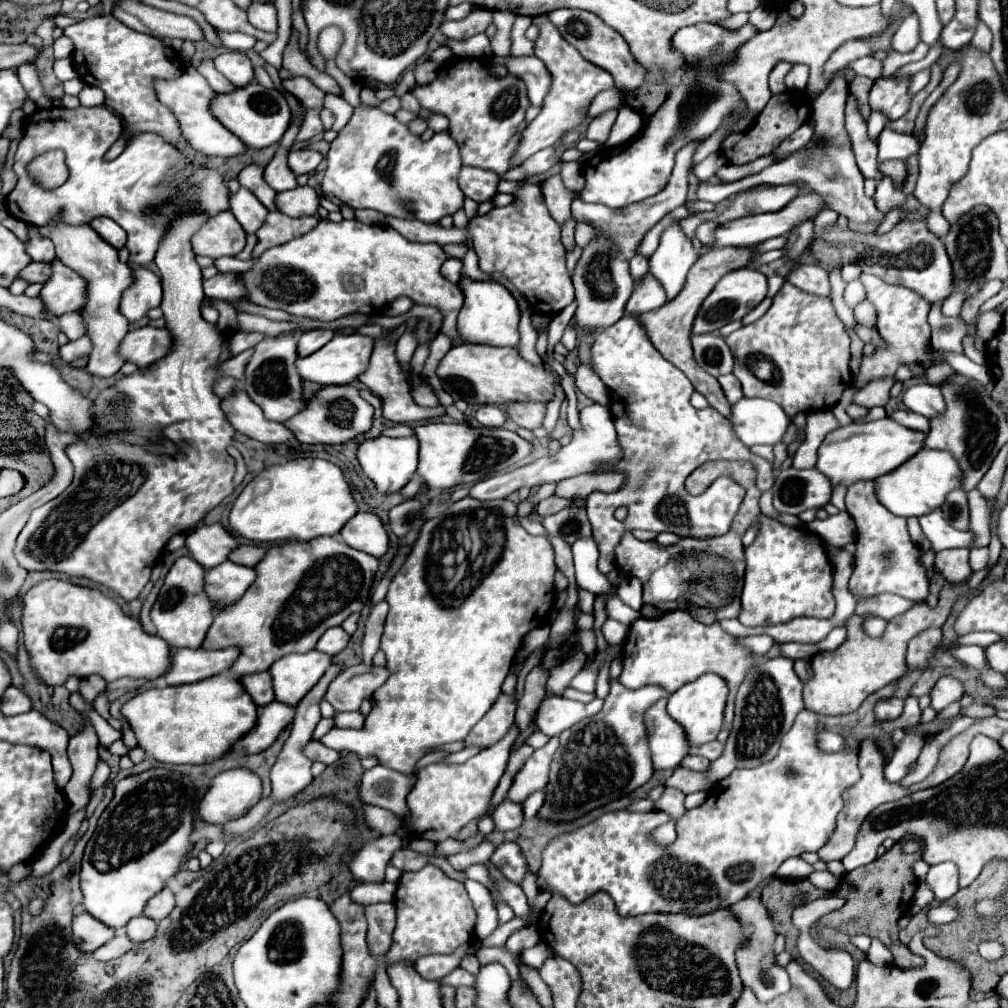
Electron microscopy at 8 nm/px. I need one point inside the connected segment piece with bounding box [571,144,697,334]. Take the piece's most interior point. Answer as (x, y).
(602, 282)

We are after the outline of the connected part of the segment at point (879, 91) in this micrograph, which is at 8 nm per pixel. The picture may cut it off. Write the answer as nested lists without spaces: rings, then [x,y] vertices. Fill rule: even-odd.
[[[893,76],[893,78],[879,78],[875,80],[869,104],[873,110],[883,112],[889,120],[899,120],[909,112],[913,96],[909,94],[909,76]]]

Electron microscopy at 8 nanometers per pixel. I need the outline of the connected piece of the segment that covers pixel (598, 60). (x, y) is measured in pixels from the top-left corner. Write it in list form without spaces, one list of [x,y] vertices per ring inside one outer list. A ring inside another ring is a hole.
[[[563,8],[563,10],[553,10],[549,14],[549,18],[557,26],[561,36],[569,44],[573,44],[589,62],[593,62],[599,68],[611,72],[611,76],[615,78],[615,86],[619,90],[633,90],[639,84],[643,84],[645,74],[647,74],[645,68],[635,62],[635,58],[631,56],[623,36],[617,30],[609,28],[599,16],[595,16],[595,14],[587,12],[587,10],[567,10],[567,8]]]

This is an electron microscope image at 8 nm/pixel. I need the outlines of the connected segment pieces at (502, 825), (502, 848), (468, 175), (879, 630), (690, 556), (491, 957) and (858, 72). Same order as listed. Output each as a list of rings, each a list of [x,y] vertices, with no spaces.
[[[505,798],[497,808],[495,812],[491,814],[493,822],[495,822],[495,830],[513,830],[513,828],[519,828],[521,822],[523,822],[523,806]]]
[[[503,842],[497,846],[497,850],[491,856],[493,864],[499,864],[499,868],[503,868],[503,874],[507,878],[517,880],[517,884],[521,884],[523,876],[525,876],[525,860],[519,854],[519,846],[515,842]]]
[[[463,166],[457,178],[457,184],[463,190],[463,194],[475,202],[493,198],[497,193],[499,181],[496,173],[473,166]]]
[[[867,614],[865,620],[863,620],[863,630],[867,636],[871,638],[881,638],[883,632],[887,628],[887,620],[879,618],[879,616],[873,616],[873,614]]]
[[[749,488],[741,508],[727,534],[719,538],[681,538],[673,546],[659,546],[657,542],[641,542],[632,532],[623,535],[615,558],[625,574],[633,574],[643,584],[643,604],[655,606],[663,612],[687,610],[697,622],[715,624],[725,618],[737,618],[741,612],[741,590],[745,576],[745,548],[741,538],[747,526],[759,516],[759,488]]]
[[[481,948],[481,950],[477,952],[477,958],[479,958],[479,962],[481,962],[481,964],[501,962],[501,964],[507,968],[507,972],[509,972],[511,980],[521,980],[521,982],[525,984],[523,976],[519,974],[519,968],[517,968],[515,960],[511,958],[511,954],[509,954],[505,948]]]
[[[865,56],[865,58],[859,58],[851,64],[845,66],[845,70],[851,70],[855,76],[869,76],[869,78],[879,78],[881,74],[881,62],[873,56]]]

